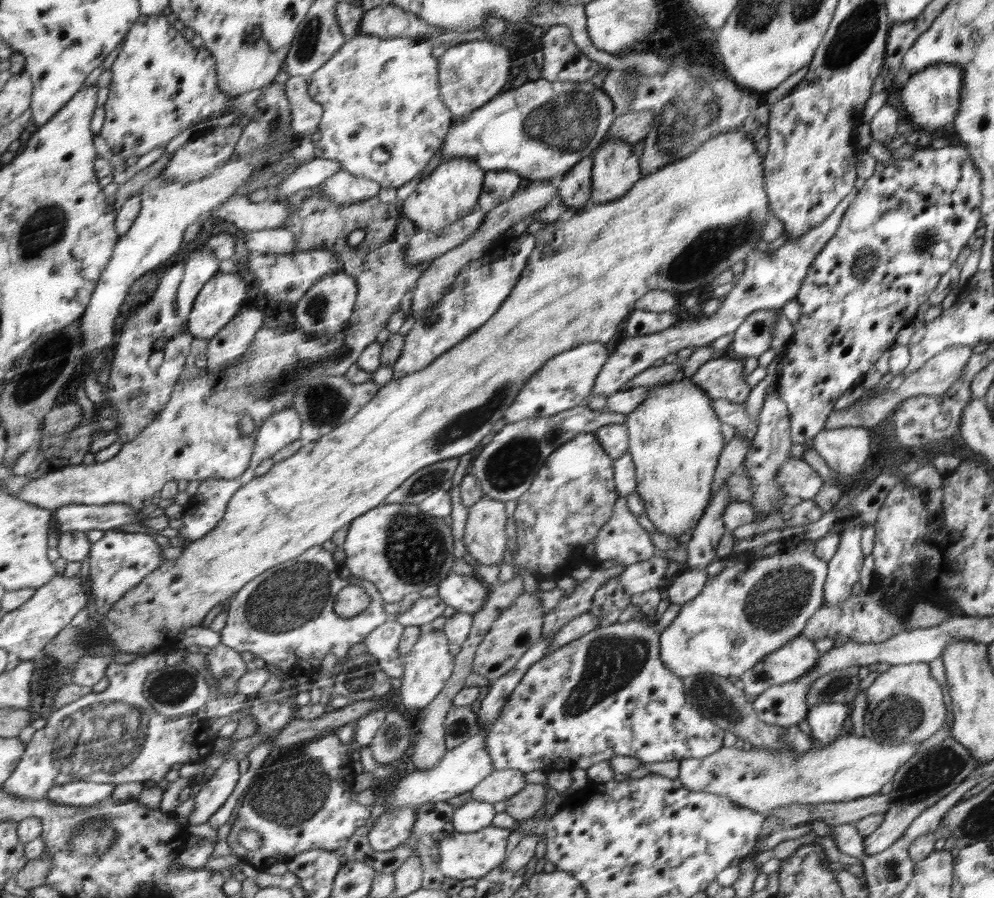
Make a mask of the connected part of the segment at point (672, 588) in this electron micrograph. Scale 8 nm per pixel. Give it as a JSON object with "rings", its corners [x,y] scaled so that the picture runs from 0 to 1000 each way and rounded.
{"rings":[[[689,634],[681,644],[676,647],[669,658],[672,659],[672,665],[675,673],[687,675],[690,670],[704,663],[706,655],[711,648],[711,637],[701,634]]]}

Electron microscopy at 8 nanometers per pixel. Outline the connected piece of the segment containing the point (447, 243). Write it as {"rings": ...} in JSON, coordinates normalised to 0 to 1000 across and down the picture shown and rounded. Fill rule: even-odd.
{"rings":[[[481,234],[475,235],[473,239],[459,245],[453,253],[443,254],[442,257],[420,256],[412,267],[412,281],[409,282],[410,293],[431,293],[445,285],[450,277],[455,277],[471,264],[481,253],[485,253],[485,246],[489,244],[489,237]]]}

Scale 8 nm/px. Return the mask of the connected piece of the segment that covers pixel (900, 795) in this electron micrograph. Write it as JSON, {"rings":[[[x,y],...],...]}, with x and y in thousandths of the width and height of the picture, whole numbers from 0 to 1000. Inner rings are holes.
{"rings":[[[952,821],[943,831],[922,837],[912,850],[906,852],[897,866],[897,880],[893,883],[895,901],[889,905],[887,918],[873,932],[866,934],[866,954],[872,955],[891,947],[901,935],[907,933],[913,919],[926,905],[953,886],[984,853],[984,845],[960,821]]]}

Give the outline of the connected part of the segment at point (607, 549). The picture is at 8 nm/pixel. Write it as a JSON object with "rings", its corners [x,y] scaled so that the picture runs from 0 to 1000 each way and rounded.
{"rings":[[[623,552],[619,571],[598,604],[601,629],[635,630],[652,625],[659,617],[653,594],[642,584],[641,576],[633,570],[631,553]]]}

